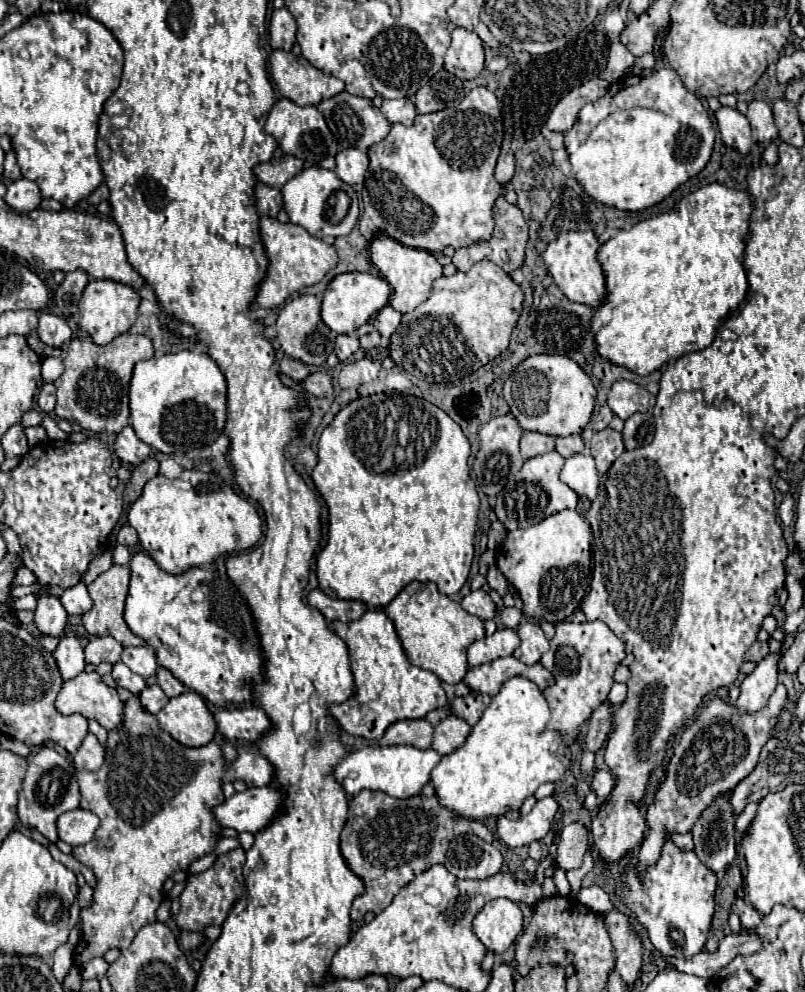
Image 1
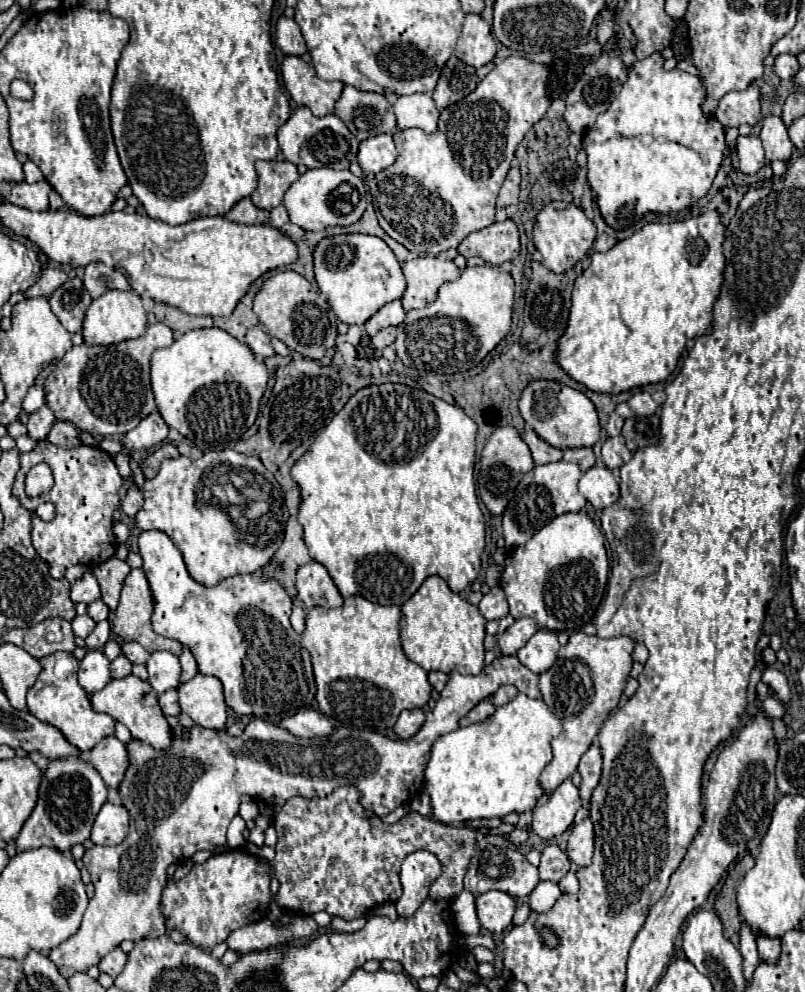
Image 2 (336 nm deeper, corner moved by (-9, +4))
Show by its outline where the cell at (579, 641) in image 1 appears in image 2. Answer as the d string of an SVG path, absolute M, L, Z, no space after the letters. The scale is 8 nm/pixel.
M583 631L573 633L557 653L557 661L551 669L539 675L539 689L543 701L563 721L563 731L551 741L553 761L541 773L541 787L545 793L555 791L565 779L577 771L581 755L591 747L605 719L617 709L625 683L633 665L635 639L629 635L603 639L599 635L587 635Z

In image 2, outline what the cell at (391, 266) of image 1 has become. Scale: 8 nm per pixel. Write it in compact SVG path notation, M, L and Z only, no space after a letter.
M415 257L405 261L401 269L407 279L407 289L401 299L405 311L429 305L445 281L455 281L461 275L453 261L441 261L437 257Z

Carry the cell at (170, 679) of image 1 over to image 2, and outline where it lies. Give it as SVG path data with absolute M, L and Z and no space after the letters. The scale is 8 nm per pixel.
M183 649L183 653L179 655L179 663L181 663L181 683L187 683L189 679L193 679L199 673L193 653L189 649Z

